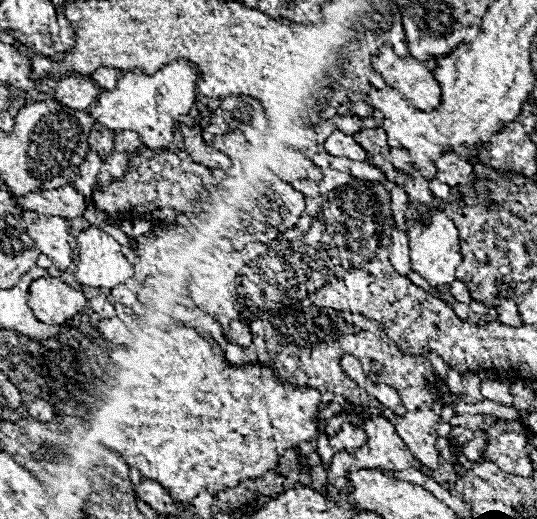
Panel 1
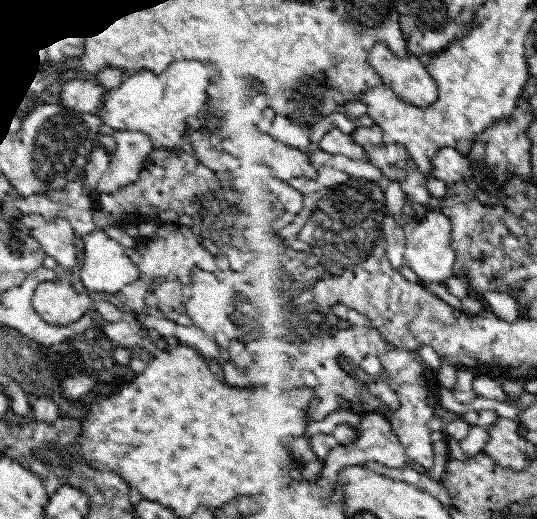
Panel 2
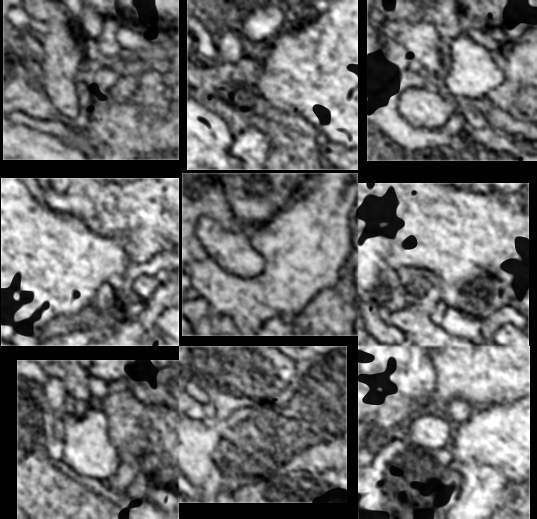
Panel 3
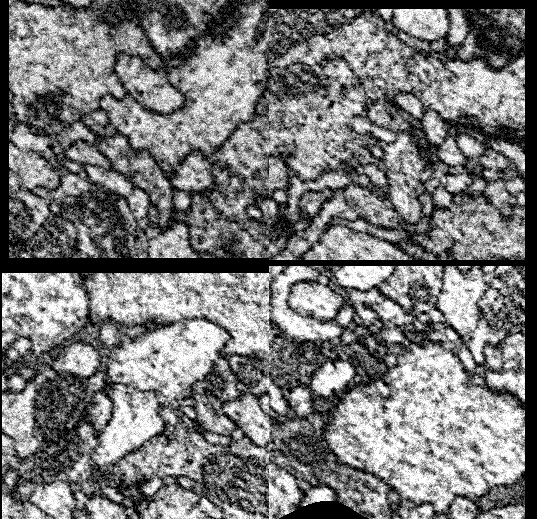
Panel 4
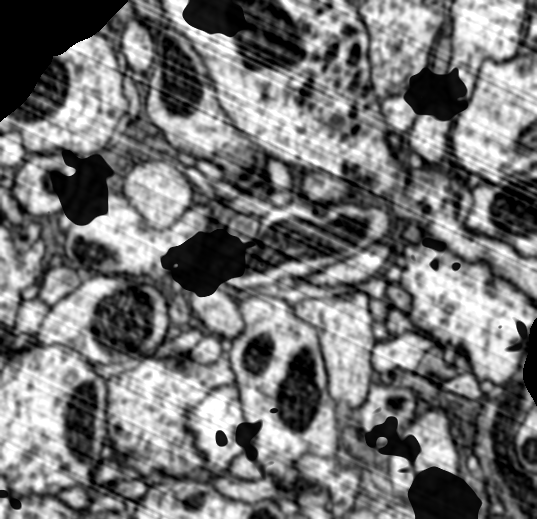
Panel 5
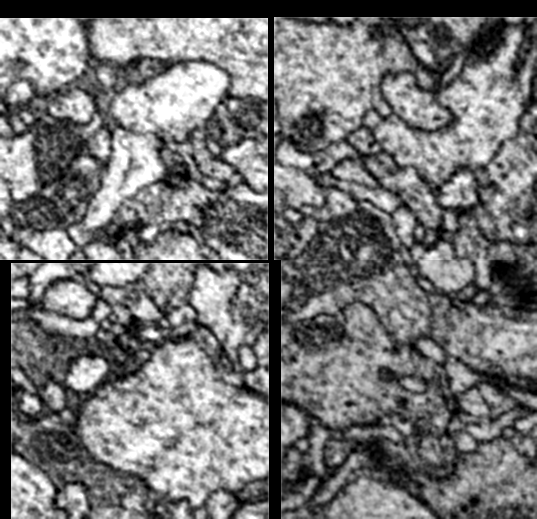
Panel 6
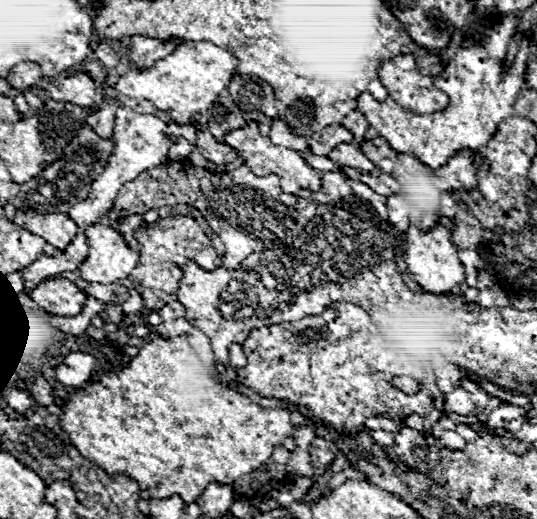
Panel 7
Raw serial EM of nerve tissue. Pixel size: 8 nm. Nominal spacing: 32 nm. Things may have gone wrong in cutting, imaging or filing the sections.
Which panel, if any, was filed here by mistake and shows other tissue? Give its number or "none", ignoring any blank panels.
5

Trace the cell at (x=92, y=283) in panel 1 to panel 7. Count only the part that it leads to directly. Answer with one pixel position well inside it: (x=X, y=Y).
(x=110, y=260)

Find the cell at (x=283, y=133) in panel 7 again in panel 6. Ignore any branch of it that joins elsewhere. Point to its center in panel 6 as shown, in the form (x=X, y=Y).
(x=287, y=153)

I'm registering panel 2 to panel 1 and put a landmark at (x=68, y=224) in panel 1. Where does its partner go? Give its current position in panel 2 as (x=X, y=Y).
(x=73, y=226)

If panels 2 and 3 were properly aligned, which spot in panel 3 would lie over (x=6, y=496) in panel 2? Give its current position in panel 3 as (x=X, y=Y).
(x=191, y=137)

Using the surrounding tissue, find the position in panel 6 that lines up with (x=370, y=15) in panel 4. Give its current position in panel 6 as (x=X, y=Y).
(x=395, y=265)

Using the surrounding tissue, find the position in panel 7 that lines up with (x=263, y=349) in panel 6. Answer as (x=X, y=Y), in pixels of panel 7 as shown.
(x=252, y=346)

